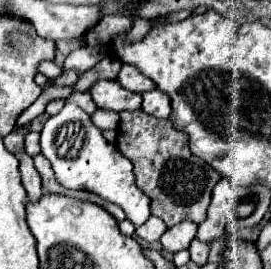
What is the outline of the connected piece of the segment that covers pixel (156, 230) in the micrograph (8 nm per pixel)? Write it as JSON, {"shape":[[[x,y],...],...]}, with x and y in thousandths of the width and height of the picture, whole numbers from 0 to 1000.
{"shape":[[[554,807],[531,836],[517,836],[517,844],[502,851],[502,874],[509,874],[517,888],[531,888],[531,896],[568,903],[568,896],[583,896],[583,888],[598,881],[598,866],[605,866],[613,851],[620,851],[620,844],[613,844],[613,829],[605,829],[590,807]]]}

